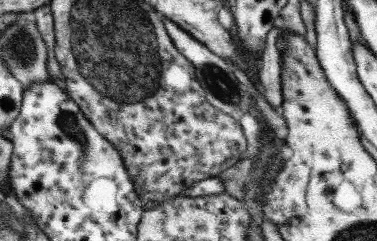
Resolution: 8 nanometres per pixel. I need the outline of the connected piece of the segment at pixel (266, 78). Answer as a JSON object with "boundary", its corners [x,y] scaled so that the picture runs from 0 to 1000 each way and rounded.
{"boundary":[[[727,112],[706,158],[692,237],[695,270],[684,278],[687,344],[703,369],[708,423],[740,477],[751,473],[751,398],[745,349],[745,220],[732,174],[748,141],[772,141],[761,124]]]}

